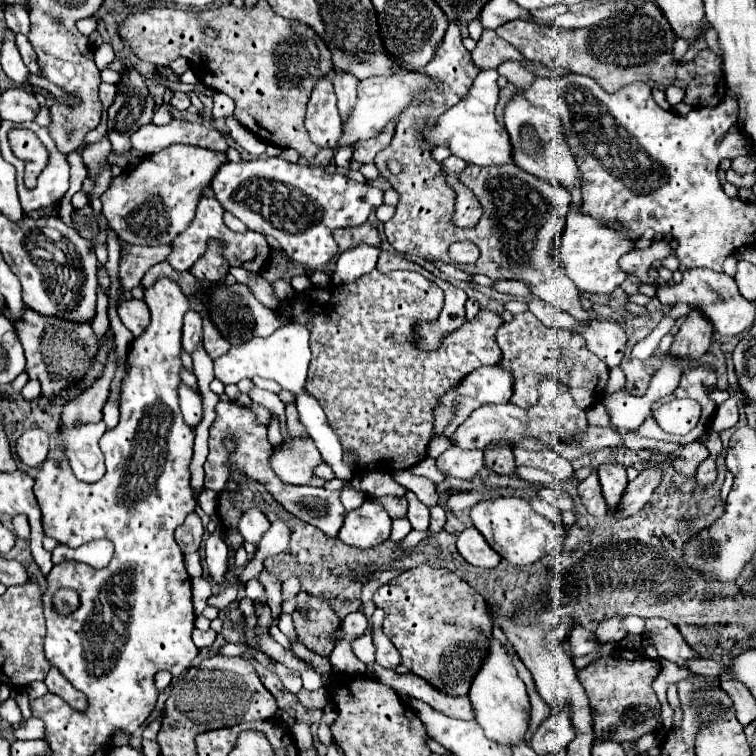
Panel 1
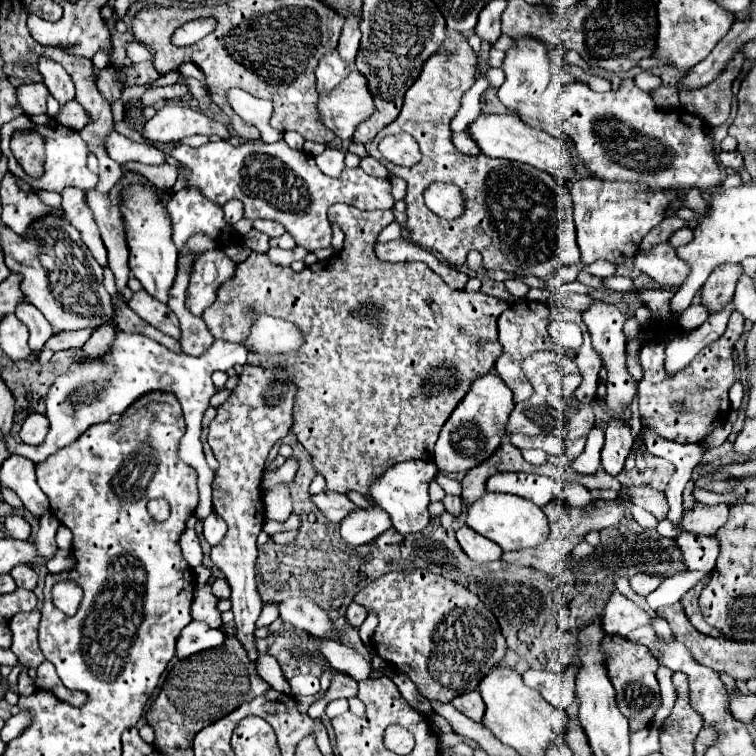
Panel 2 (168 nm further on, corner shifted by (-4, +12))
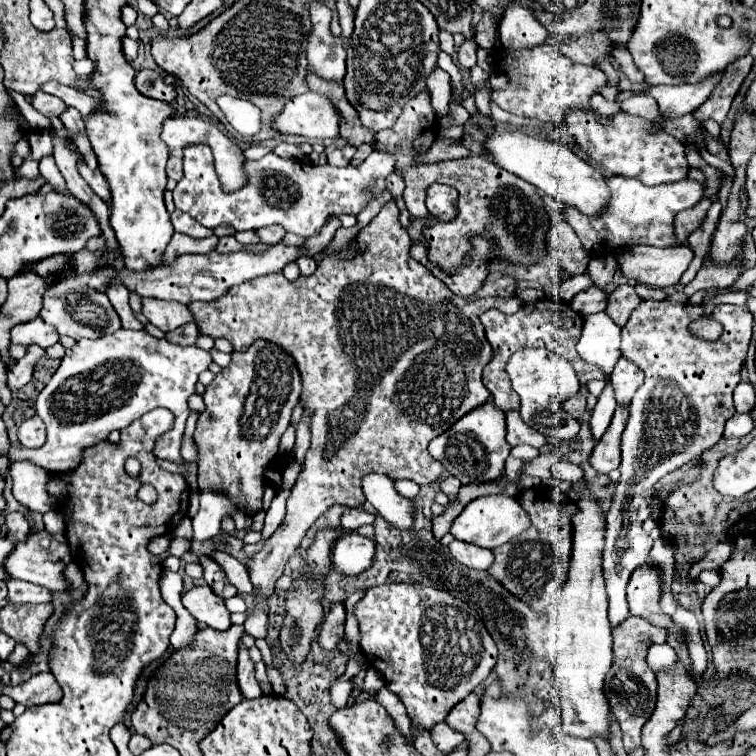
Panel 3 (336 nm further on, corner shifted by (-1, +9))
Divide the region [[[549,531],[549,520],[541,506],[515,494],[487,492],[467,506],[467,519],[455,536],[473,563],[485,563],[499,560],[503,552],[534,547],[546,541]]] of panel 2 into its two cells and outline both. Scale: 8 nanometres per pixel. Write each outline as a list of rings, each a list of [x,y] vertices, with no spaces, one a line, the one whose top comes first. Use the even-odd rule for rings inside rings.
[[[484,493],[472,505],[467,506],[465,524],[481,536],[500,545],[503,552],[534,547],[542,541],[546,541],[550,531],[548,517],[541,506],[522,496],[507,493]]]
[[[467,524],[460,527],[455,536],[460,547],[473,560],[473,563],[492,562],[502,557],[503,550],[500,545],[481,536]]]

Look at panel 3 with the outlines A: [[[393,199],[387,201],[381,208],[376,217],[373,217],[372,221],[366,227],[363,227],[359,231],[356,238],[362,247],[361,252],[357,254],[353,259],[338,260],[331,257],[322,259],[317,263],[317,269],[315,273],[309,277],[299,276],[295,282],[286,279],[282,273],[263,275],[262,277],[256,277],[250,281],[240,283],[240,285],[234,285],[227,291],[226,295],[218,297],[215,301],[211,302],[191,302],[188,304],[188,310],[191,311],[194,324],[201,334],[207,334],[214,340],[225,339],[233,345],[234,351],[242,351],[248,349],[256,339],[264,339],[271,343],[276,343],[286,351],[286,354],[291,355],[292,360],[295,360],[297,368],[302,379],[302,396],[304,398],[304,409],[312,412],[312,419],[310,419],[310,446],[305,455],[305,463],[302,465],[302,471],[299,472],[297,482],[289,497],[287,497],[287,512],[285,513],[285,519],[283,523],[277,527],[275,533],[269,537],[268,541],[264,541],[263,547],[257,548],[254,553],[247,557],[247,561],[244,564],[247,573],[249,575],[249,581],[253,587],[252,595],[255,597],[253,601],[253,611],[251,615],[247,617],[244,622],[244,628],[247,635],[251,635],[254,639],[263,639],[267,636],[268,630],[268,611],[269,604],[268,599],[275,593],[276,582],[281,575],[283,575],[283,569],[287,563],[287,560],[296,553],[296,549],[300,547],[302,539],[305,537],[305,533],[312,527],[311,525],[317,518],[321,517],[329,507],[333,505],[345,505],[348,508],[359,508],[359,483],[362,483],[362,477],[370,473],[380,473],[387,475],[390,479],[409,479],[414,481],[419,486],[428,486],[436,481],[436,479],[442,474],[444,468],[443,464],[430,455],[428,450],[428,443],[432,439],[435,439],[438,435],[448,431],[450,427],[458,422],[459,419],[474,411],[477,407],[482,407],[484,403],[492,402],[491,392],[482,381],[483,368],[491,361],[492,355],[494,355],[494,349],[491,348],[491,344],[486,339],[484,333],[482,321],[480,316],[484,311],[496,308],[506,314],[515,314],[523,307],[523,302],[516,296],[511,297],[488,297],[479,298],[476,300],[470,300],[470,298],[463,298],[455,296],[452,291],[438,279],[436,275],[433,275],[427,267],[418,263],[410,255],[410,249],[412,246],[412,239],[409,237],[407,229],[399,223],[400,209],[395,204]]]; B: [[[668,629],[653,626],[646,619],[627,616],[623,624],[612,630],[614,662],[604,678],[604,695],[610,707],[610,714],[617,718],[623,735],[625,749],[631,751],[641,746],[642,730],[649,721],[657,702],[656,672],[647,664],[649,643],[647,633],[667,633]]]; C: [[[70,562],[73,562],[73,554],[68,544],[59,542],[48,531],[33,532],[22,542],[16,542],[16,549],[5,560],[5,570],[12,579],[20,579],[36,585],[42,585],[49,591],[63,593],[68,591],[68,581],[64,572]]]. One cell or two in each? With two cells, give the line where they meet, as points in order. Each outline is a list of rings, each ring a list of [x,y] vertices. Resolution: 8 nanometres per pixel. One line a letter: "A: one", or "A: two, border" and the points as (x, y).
A: one
B: one
C: one

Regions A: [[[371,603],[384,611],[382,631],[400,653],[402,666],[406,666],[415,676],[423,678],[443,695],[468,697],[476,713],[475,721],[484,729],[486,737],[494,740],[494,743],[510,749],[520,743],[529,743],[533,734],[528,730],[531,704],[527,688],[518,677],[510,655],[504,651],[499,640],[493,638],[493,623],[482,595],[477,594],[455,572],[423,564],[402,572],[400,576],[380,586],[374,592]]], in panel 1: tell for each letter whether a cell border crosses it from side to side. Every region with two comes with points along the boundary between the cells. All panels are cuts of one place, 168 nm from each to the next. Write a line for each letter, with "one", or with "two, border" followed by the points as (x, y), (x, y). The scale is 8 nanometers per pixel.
A: two, border (493, 639), (490, 641), (488, 654), (473, 677), (468, 696)

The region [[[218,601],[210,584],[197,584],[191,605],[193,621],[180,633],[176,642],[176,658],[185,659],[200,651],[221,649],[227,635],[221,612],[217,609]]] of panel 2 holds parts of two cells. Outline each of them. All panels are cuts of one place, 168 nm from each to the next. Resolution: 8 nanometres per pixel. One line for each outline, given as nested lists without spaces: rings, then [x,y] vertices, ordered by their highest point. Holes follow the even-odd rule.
[[[197,584],[191,605],[193,621],[207,624],[212,629],[223,629],[221,612],[218,612],[219,598],[212,594],[210,584]]]
[[[192,621],[180,633],[175,656],[185,659],[200,651],[221,649],[226,642],[226,636],[224,629],[212,629],[207,624]]]

